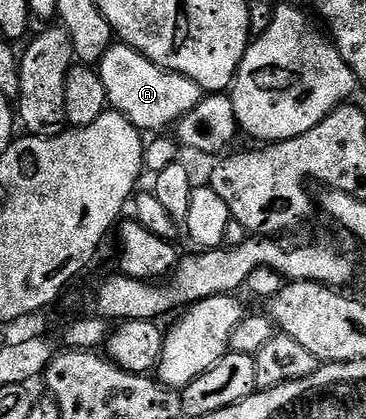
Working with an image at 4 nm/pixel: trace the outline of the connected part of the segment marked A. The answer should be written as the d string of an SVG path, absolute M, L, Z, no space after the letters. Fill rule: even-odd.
M111 44L96 69L102 77L107 103L140 132L162 132L165 126L173 127L204 97L204 91L192 80L188 80L188 76L180 76L152 64L152 60L130 46Z

